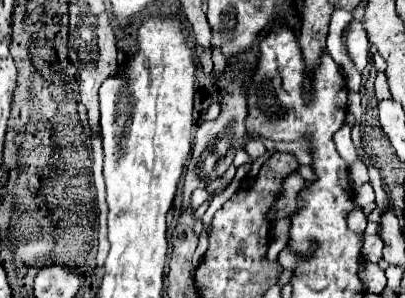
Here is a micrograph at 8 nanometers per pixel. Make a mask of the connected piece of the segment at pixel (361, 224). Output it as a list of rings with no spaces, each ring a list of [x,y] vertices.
[[[358,208],[352,211],[347,219],[348,227],[355,233],[361,234],[367,226],[367,217],[363,210]]]

